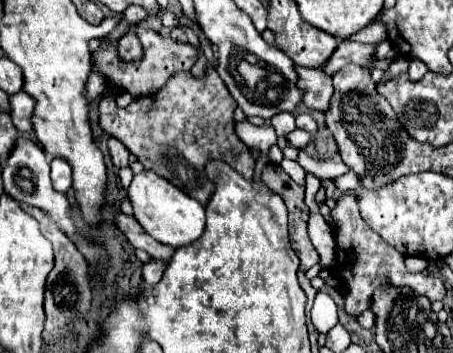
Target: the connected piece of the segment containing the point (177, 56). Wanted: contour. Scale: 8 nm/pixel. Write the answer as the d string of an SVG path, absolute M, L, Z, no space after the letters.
M130 25L128 31L134 31L136 37L140 39L142 49L144 49L142 59L138 59L138 61L124 61L118 55L118 41L120 39L102 43L100 49L92 51L92 71L100 73L106 79L106 87L112 89L114 93L130 93L132 97L156 93L156 89L160 89L168 77L172 77L176 71L192 69L192 65L200 57L198 49L194 45L180 43L180 41L174 41L170 37L162 37L160 33L156 33L152 29L144 29L140 25Z

